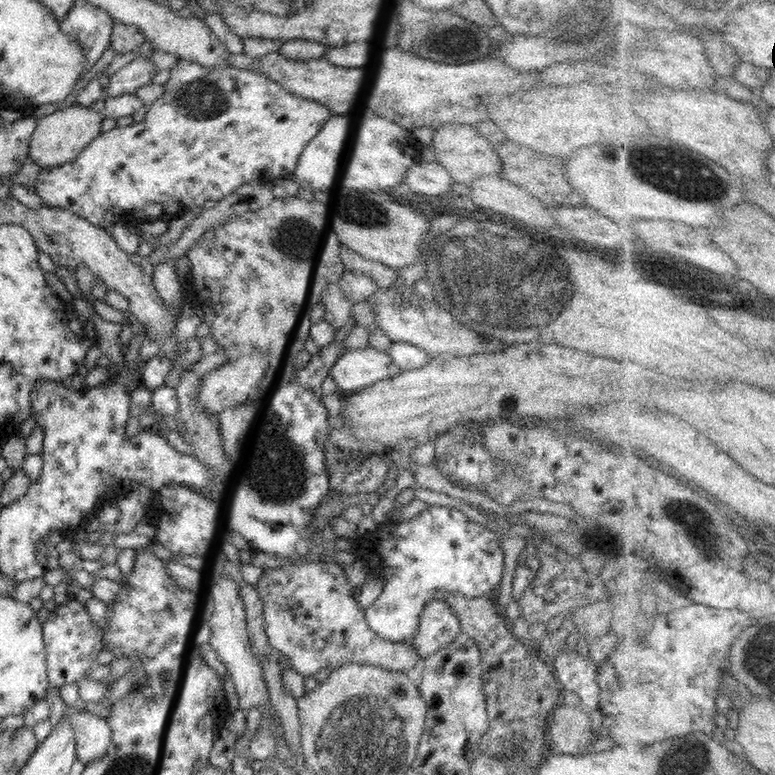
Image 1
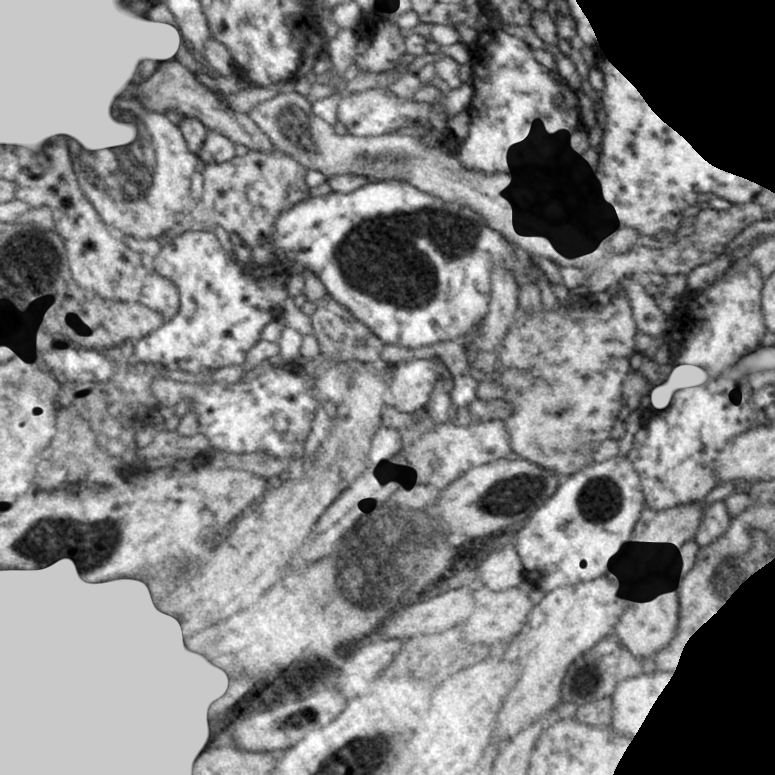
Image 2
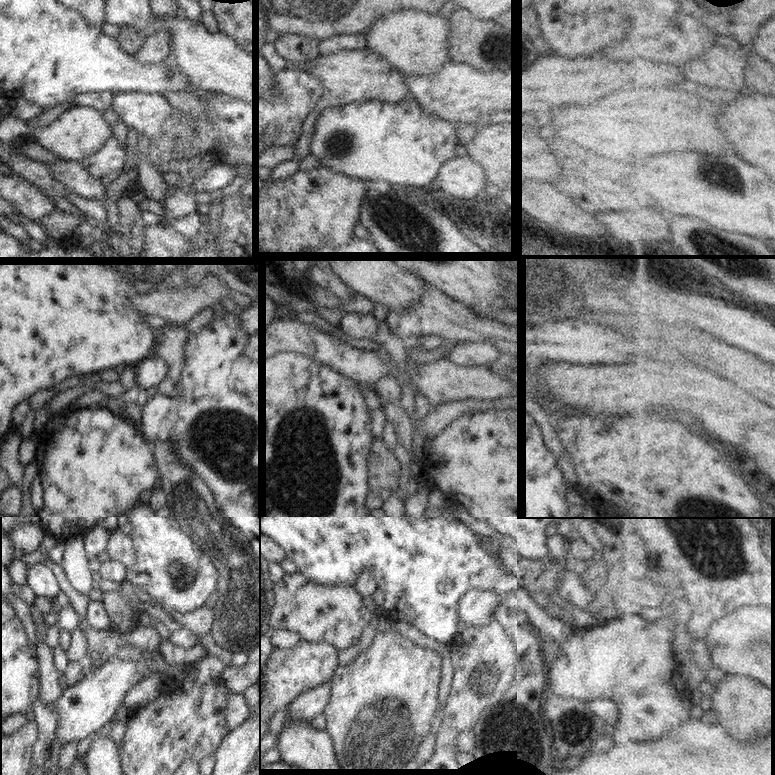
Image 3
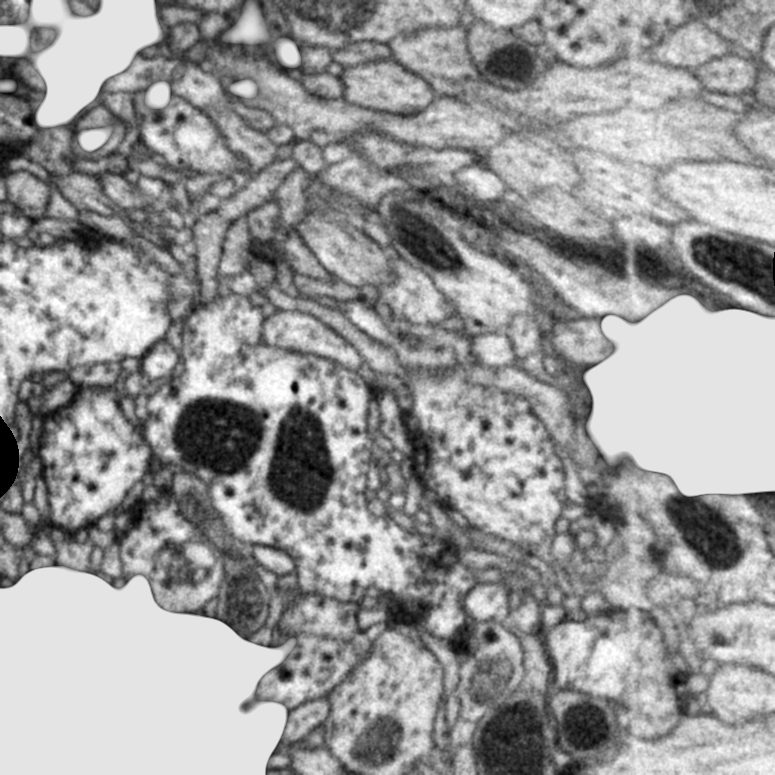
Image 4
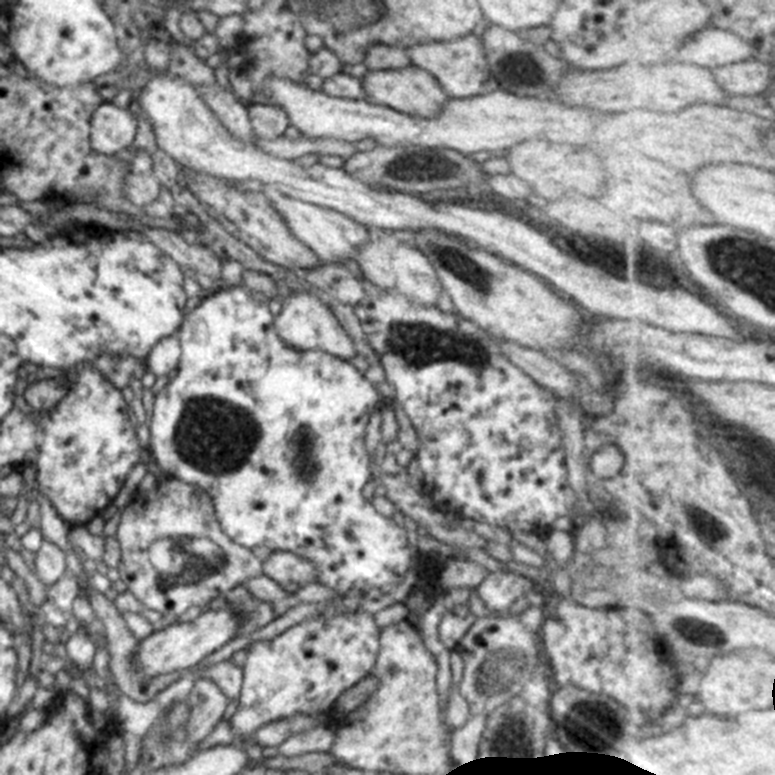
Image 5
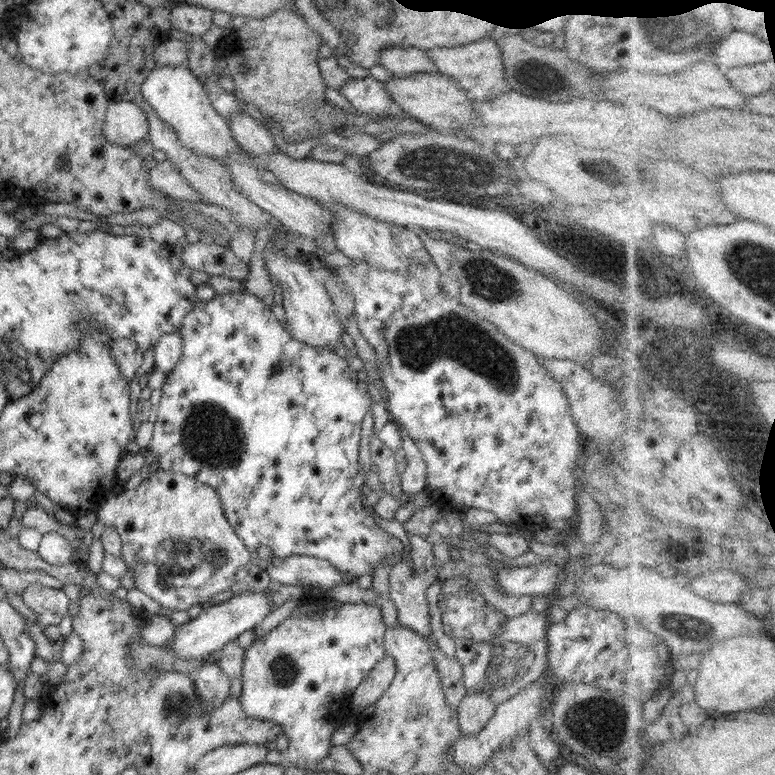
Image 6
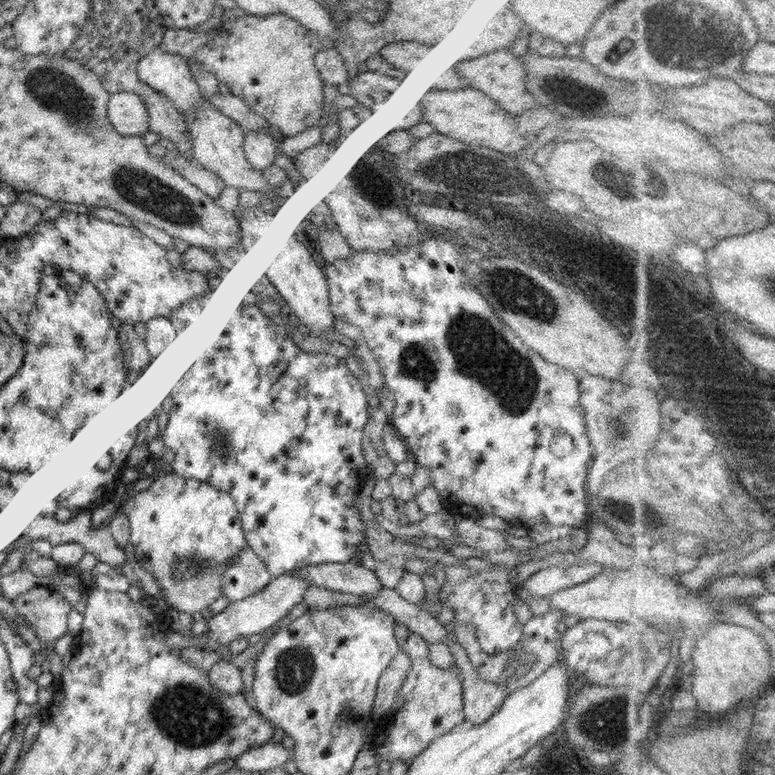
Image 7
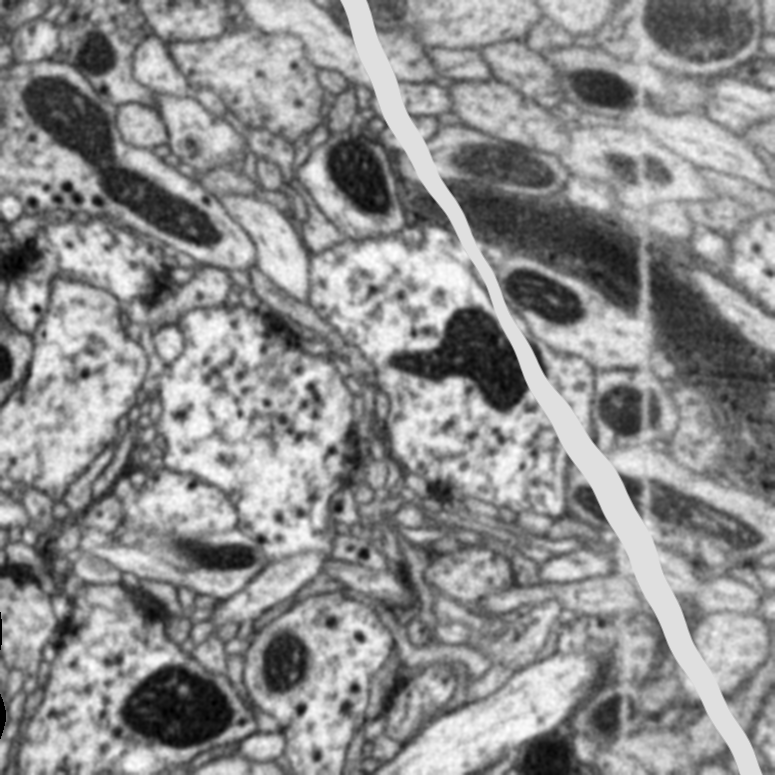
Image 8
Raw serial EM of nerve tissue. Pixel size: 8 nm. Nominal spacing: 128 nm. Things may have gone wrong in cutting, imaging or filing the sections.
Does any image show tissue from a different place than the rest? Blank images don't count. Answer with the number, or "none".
none

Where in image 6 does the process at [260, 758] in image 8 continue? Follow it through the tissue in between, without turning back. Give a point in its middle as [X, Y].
[224, 762]

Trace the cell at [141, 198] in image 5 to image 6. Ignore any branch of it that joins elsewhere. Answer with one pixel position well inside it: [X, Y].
[165, 177]

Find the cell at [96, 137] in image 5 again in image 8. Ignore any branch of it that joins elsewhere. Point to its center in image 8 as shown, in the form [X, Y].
[140, 126]

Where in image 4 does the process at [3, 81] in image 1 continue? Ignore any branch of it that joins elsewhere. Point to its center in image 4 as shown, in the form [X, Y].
[44, 37]

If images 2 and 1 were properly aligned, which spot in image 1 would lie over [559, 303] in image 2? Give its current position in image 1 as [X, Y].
[224, 310]

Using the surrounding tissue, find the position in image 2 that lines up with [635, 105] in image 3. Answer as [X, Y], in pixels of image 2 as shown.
[452, 751]

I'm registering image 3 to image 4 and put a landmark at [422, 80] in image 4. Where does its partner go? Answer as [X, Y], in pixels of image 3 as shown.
[416, 73]

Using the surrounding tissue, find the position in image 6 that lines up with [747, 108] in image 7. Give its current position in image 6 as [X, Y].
[738, 99]

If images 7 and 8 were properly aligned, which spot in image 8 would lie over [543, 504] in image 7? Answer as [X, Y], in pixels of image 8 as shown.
[525, 500]

